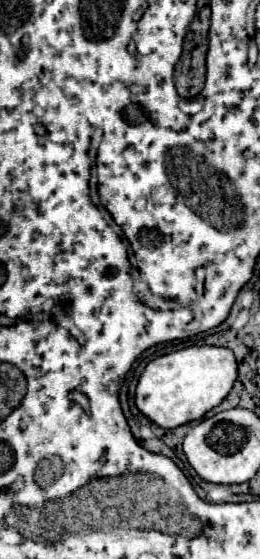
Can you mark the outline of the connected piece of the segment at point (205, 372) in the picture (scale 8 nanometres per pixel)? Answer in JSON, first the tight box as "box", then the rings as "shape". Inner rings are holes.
{"box":[136,346,238,428],"shape":[[[188,346],[148,362],[136,386],[136,406],[156,426],[176,428],[200,420],[208,410],[216,408],[230,392],[236,376],[238,368],[232,350],[218,346]]]}

